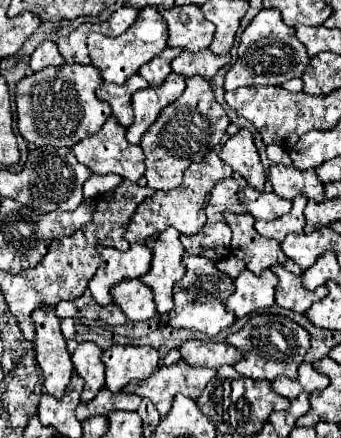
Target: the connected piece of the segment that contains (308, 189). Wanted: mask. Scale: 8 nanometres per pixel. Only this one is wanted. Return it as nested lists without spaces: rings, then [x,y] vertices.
[[[271,165],[269,167],[269,179],[273,183],[275,195],[283,199],[293,199],[297,195],[305,195],[313,201],[325,201],[325,189],[319,181],[315,169],[297,169],[287,165]]]

